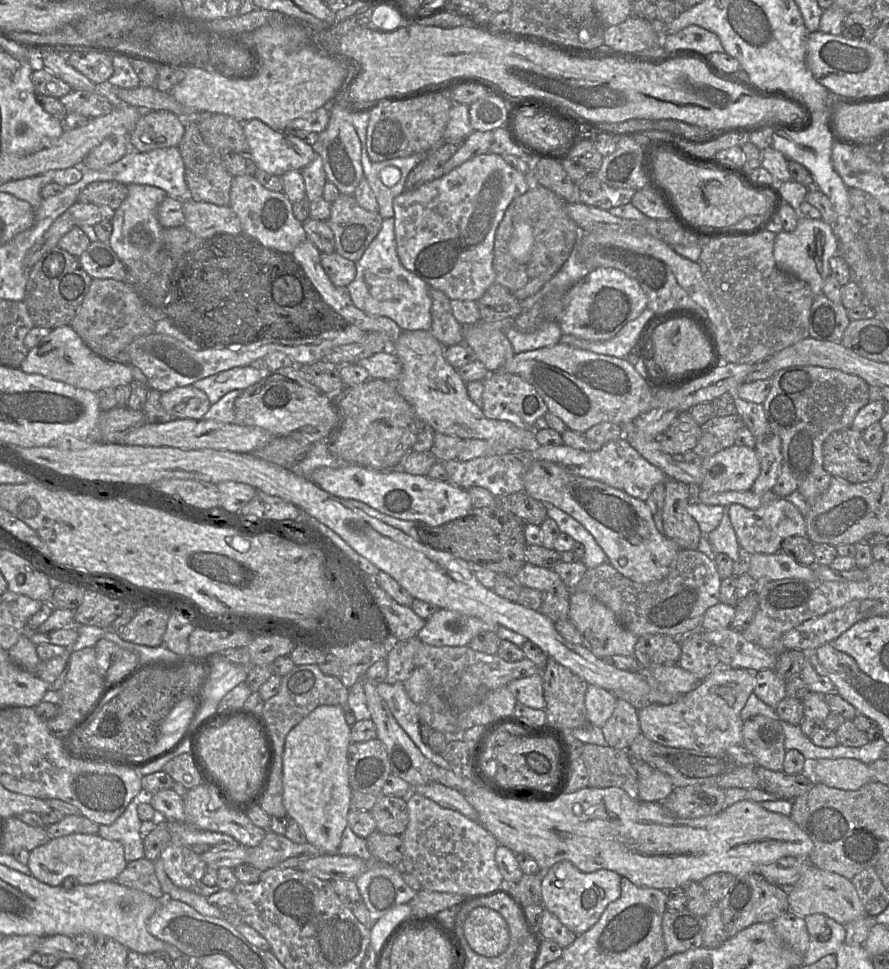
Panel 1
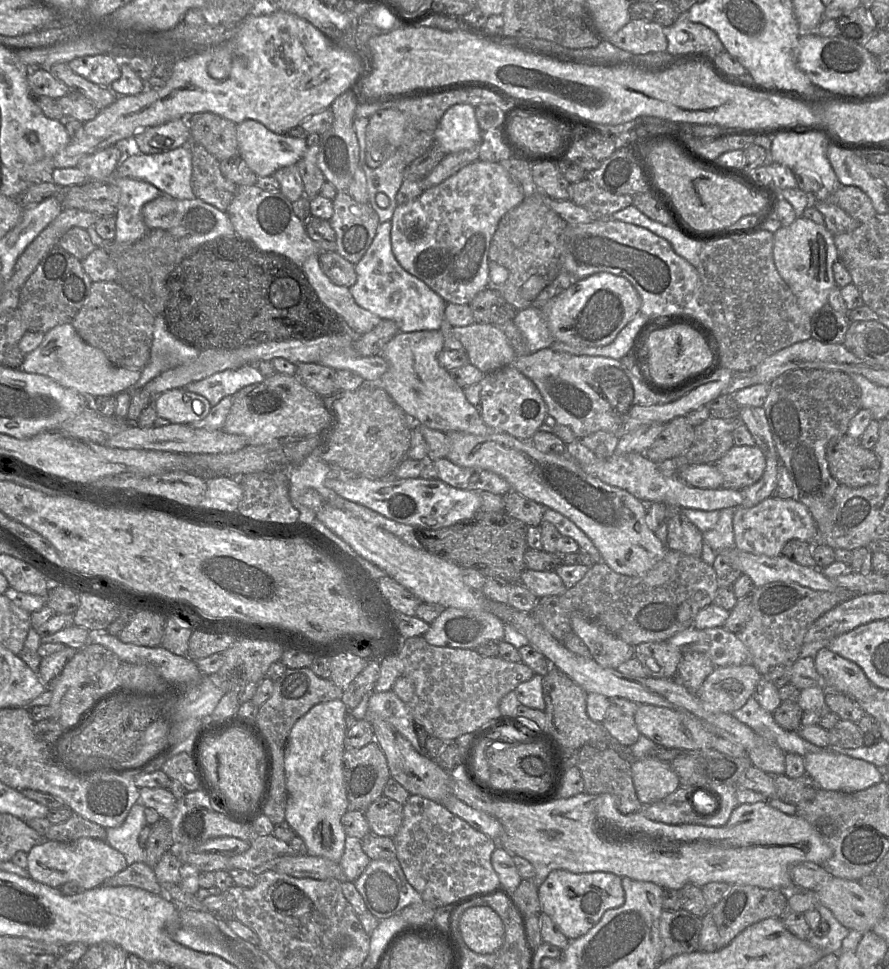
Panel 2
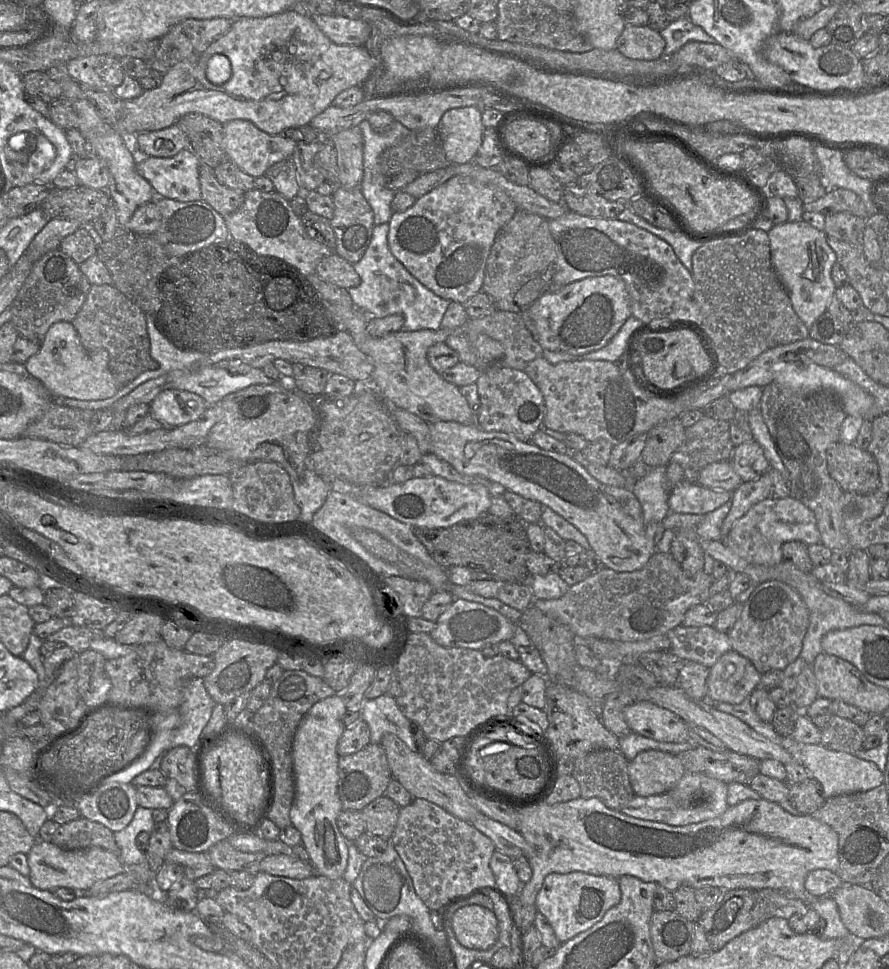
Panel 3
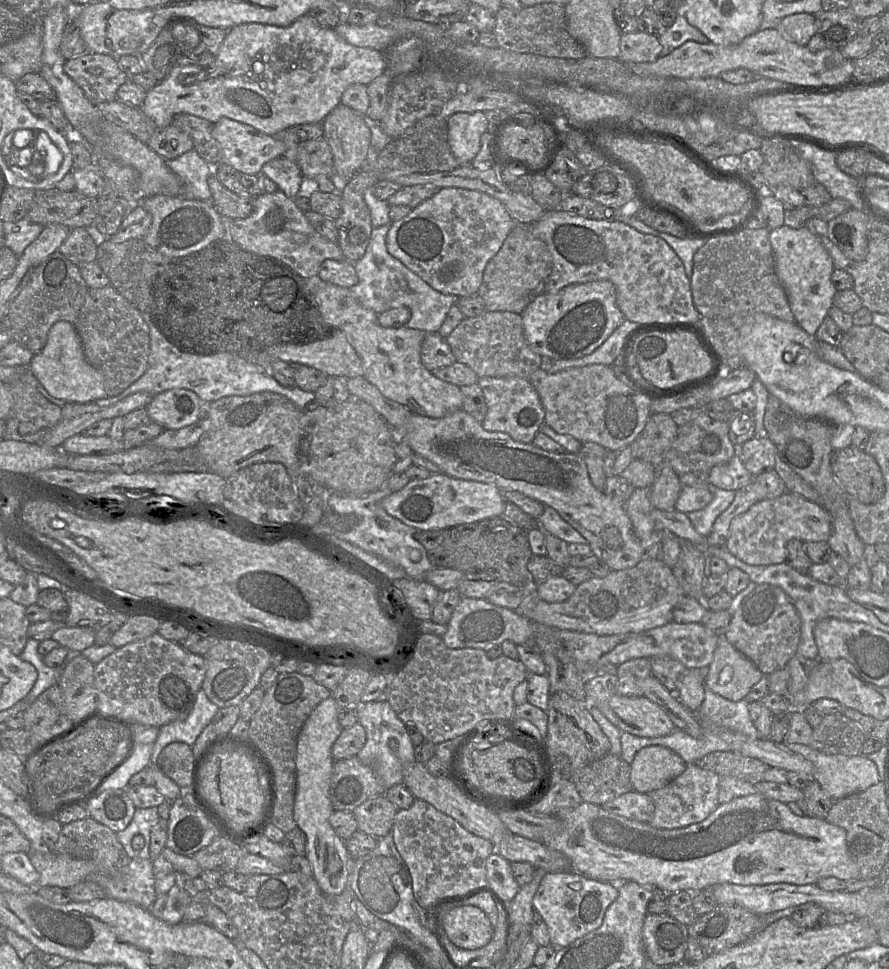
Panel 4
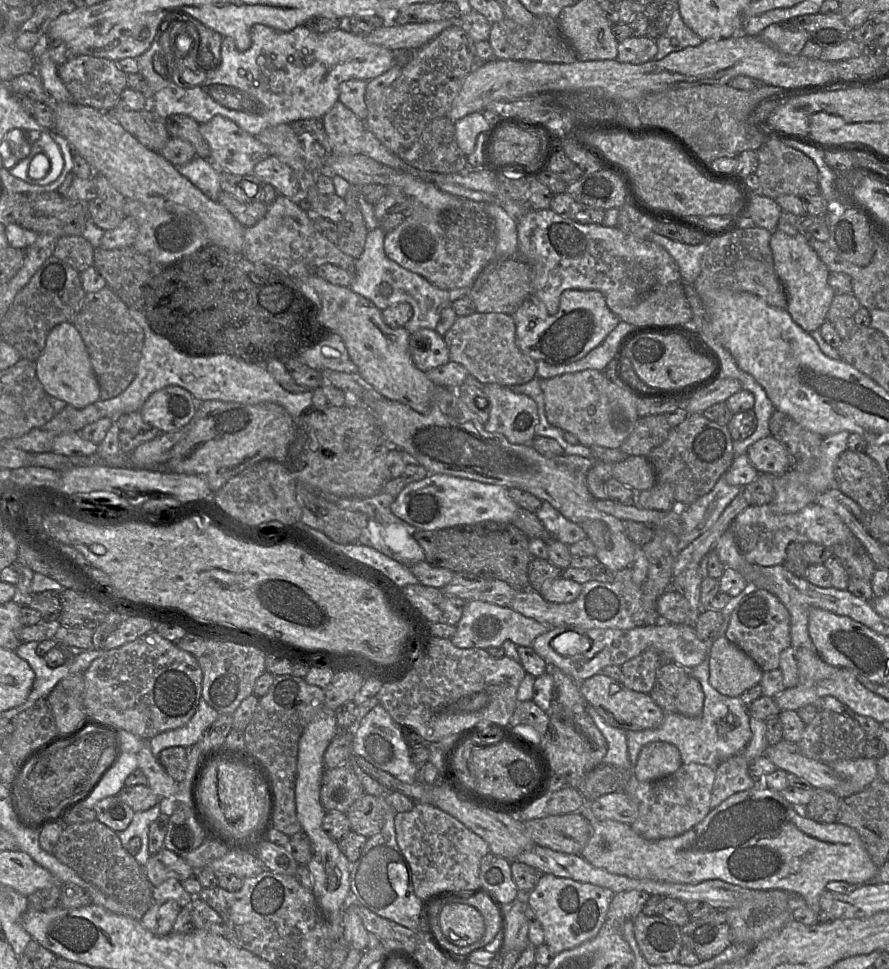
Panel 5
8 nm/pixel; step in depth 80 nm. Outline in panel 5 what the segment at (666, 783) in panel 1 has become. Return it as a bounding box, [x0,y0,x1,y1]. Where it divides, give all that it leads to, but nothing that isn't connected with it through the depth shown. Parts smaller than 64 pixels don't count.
[633,742,682,782]

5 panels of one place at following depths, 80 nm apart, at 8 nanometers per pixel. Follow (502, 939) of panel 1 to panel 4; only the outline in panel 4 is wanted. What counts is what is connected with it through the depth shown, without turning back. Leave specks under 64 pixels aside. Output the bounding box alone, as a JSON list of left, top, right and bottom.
[442,901,494,950]

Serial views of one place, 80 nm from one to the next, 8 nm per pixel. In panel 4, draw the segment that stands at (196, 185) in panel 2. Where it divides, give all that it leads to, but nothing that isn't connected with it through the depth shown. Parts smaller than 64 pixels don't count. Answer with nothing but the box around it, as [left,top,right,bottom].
[208,174,254,220]

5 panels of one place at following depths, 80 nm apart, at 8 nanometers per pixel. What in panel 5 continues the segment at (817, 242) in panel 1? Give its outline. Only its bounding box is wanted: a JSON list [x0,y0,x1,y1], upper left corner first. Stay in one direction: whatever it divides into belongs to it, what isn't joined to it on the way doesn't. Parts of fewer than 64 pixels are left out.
[770,230,835,333]

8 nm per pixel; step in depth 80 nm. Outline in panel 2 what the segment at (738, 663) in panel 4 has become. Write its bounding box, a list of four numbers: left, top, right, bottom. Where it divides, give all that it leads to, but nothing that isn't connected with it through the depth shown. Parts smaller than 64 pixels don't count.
[696,663,761,714]

